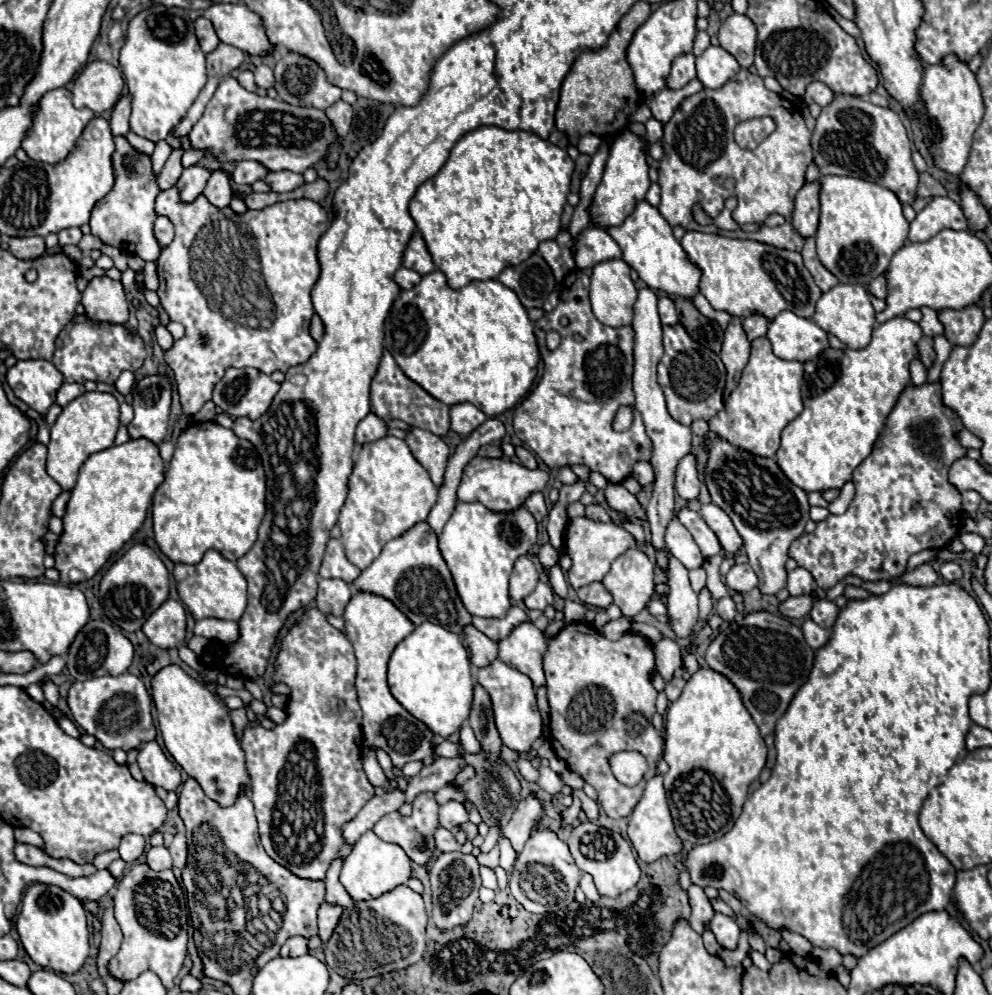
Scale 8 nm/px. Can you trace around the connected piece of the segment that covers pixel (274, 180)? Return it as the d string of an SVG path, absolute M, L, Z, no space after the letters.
M276 171L276 173L268 173L266 183L272 187L272 191L282 193L282 191L294 191L296 187L304 185L304 177L292 171Z

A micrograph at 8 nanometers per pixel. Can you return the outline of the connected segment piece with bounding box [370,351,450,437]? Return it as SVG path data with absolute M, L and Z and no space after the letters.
M384 351L380 367L372 379L372 389L370 389L370 403L372 403L372 413L380 415L382 419L402 419L412 427L426 429L434 435L444 437L450 431L450 407L434 399L428 391L424 391L418 383L408 379L404 371L396 365L394 357Z

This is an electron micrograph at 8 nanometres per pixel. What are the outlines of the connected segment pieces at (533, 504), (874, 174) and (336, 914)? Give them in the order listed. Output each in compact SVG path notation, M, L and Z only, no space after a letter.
M534 493L534 495L530 495L530 497L526 499L526 507L528 507L528 511L534 515L534 519L536 519L538 523L544 521L546 515L548 515L548 509L546 509L546 503L544 503L542 493Z
M836 95L830 105L822 107L822 113L816 119L812 151L814 163L822 175L850 175L878 183L908 205L916 199L918 171L912 163L906 129L892 109L872 105L852 95Z
M326 901L320 905L320 909L318 909L318 927L320 927L320 931L318 931L318 935L320 935L320 939L326 943L328 939L330 939L330 935L334 933L334 927L338 925L338 919L340 919L340 915L342 915L342 907L340 905L328 905Z

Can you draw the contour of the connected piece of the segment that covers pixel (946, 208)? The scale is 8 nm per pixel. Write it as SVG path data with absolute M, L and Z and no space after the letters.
M934 197L910 223L910 241L928 241L942 229L966 229L968 221L962 207L950 197Z

